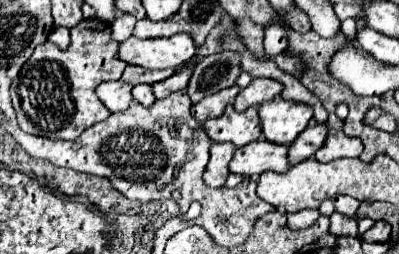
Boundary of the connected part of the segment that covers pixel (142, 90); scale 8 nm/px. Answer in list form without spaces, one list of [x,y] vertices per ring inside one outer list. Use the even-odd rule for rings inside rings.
[[[147,83],[135,85],[135,87],[133,87],[133,97],[135,97],[135,101],[143,103],[145,107],[149,107],[149,105],[155,101],[155,95],[153,95],[153,91],[151,91],[151,85],[147,85]]]

